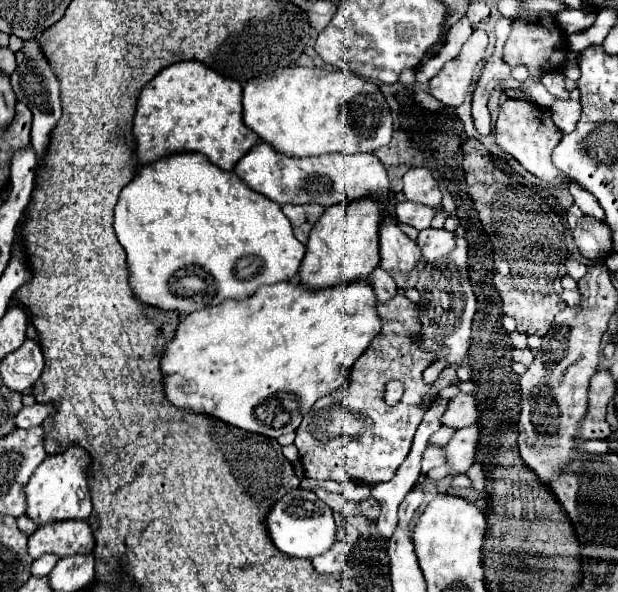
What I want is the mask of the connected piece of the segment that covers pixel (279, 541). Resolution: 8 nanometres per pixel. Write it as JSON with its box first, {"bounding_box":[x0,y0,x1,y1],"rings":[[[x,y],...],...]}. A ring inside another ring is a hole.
{"bounding_box":[269,490,337,558],"rings":[[[293,490],[285,494],[269,512],[269,534],[273,544],[291,558],[309,558],[325,554],[337,542],[337,524],[333,510],[317,498],[315,492],[307,490]]]}

